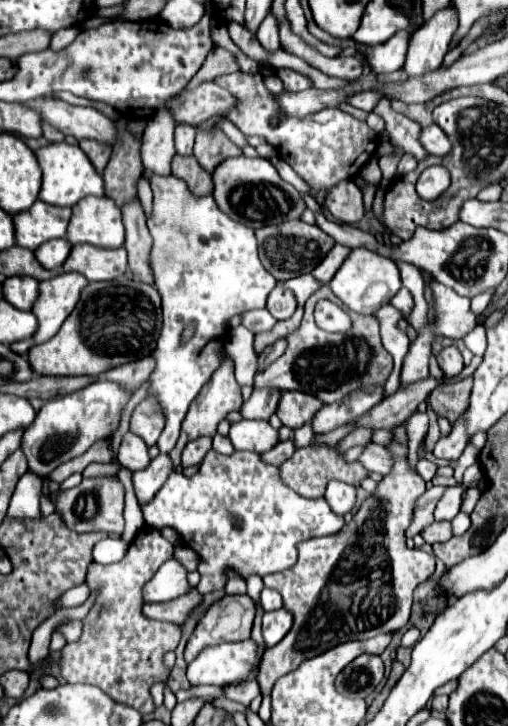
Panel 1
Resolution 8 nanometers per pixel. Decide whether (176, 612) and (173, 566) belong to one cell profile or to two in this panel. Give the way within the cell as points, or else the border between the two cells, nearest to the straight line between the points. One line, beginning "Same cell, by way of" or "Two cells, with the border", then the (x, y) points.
Two cells, with the border (146, 603), (168, 602), (169, 600), (174, 600), (175, 598), (178, 598), (179, 596), (186, 594), (191, 586)

